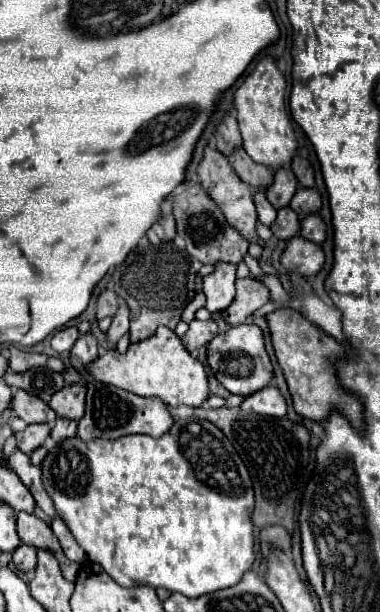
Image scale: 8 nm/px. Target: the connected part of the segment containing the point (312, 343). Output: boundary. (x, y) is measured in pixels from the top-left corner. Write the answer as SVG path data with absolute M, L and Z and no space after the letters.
M289 306L277 308L275 312L267 314L265 320L271 330L271 344L273 344L277 362L283 370L285 382L289 386L295 412L305 420L323 422L329 416L329 410L335 406L351 420L355 428L361 428L363 426L363 406L359 398L345 394L341 390L335 378L335 368L333 368L333 364L341 356L345 356L345 348L333 336L329 336L325 330L321 330L319 326L309 322L301 312Z

